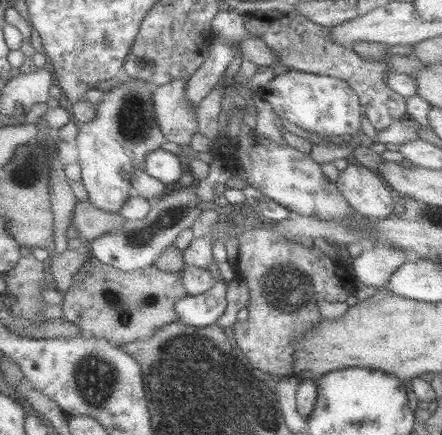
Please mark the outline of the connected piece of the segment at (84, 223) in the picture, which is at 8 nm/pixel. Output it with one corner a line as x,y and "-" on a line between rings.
91,200
76,204
73,225
80,231
80,237
93,242
109,231
121,228
126,219
121,213
112,213
96,207

